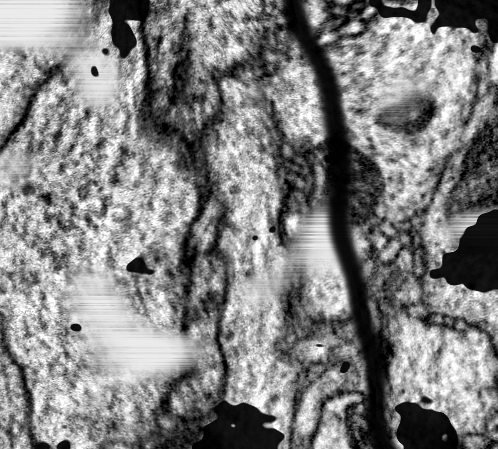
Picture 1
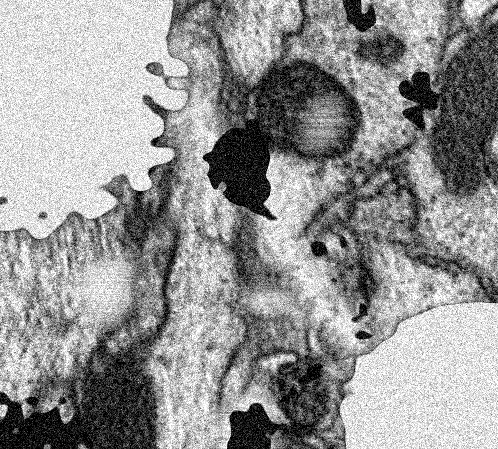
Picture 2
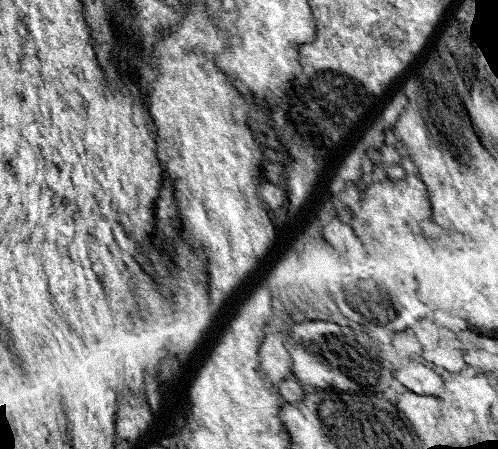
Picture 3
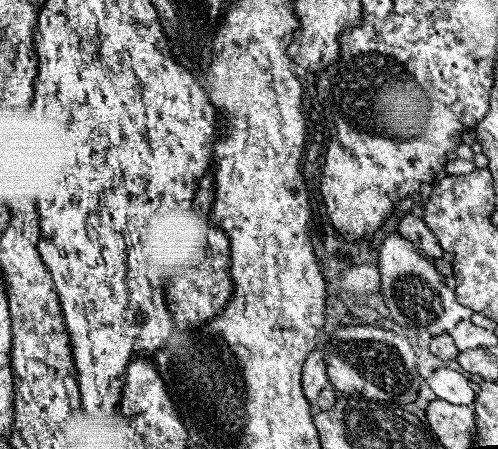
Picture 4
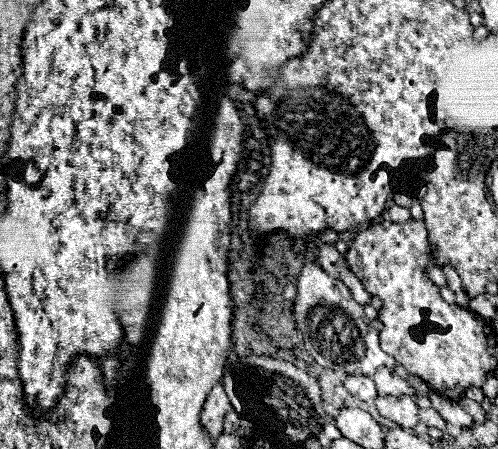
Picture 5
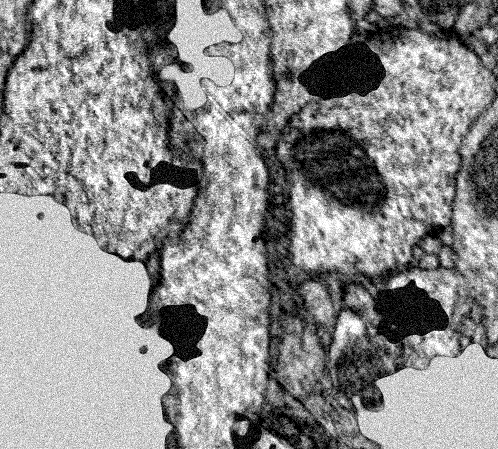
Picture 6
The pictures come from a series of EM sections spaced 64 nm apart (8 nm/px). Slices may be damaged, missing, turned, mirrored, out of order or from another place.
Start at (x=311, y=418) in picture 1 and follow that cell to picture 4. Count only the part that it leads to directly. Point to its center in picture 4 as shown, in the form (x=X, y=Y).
(x=314, y=378)

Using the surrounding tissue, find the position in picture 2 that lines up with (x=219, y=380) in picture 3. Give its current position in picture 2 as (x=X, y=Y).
(x=181, y=413)

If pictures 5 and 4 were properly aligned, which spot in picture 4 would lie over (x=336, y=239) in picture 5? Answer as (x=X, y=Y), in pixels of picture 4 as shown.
(x=407, y=200)

